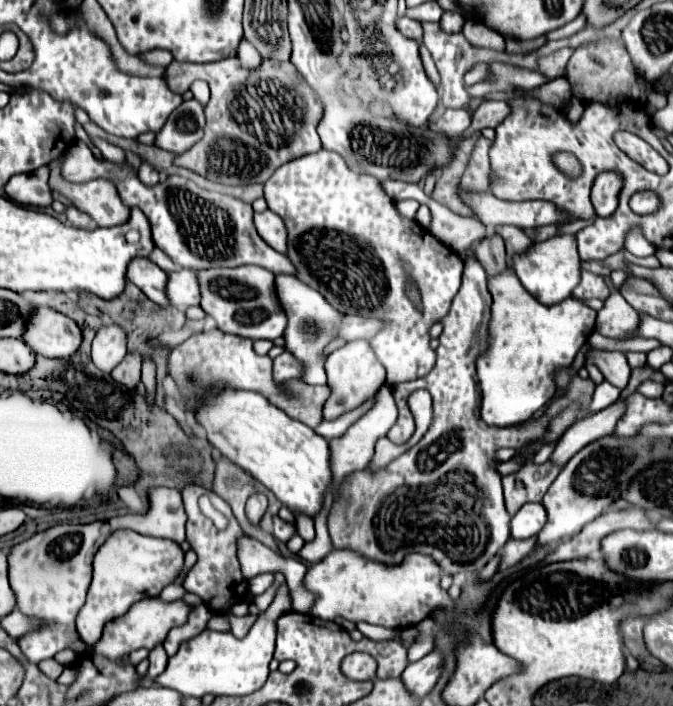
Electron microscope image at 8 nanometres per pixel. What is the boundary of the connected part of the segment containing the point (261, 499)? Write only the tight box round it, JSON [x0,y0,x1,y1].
[246,495,268,525]

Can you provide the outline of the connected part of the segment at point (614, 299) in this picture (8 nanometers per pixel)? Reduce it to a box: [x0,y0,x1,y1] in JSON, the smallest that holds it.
[596,293,640,339]

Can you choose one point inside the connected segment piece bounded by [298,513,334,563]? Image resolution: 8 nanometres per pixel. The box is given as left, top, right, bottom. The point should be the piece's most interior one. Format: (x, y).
(313, 552)

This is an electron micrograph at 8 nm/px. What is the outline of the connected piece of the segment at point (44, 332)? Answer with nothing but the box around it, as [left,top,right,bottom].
[22,303,82,357]

